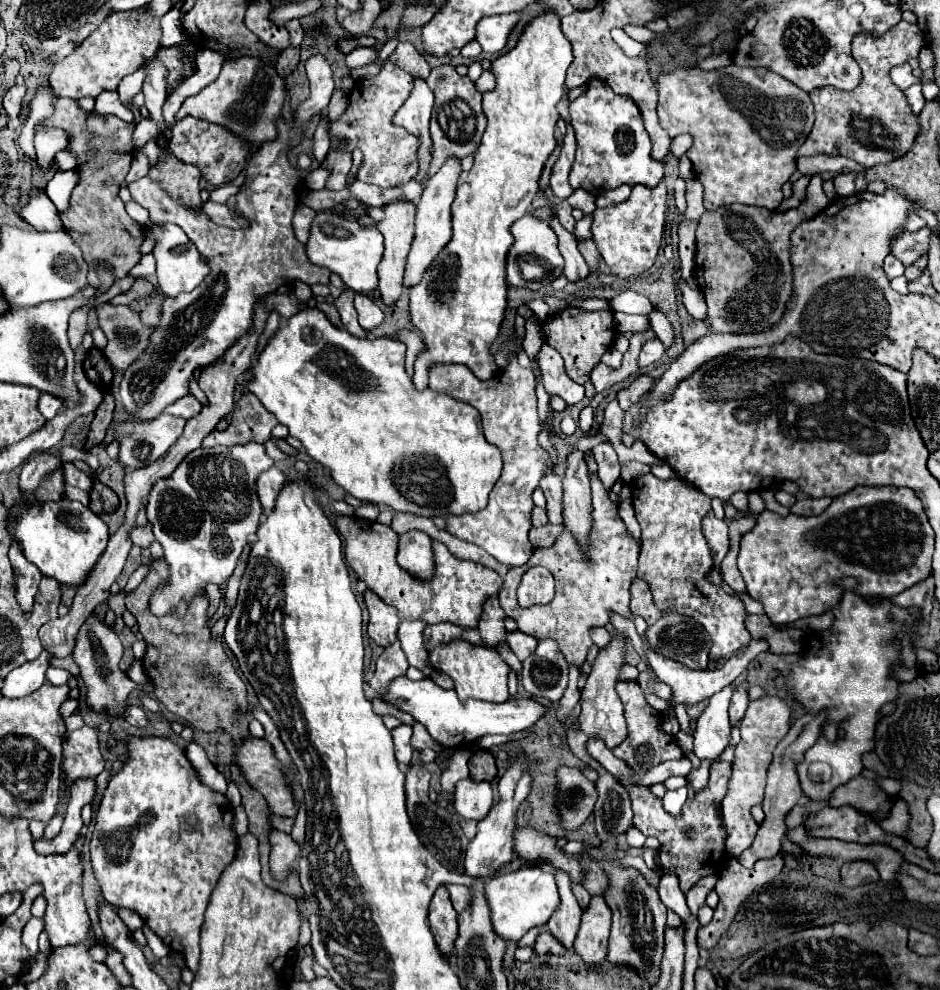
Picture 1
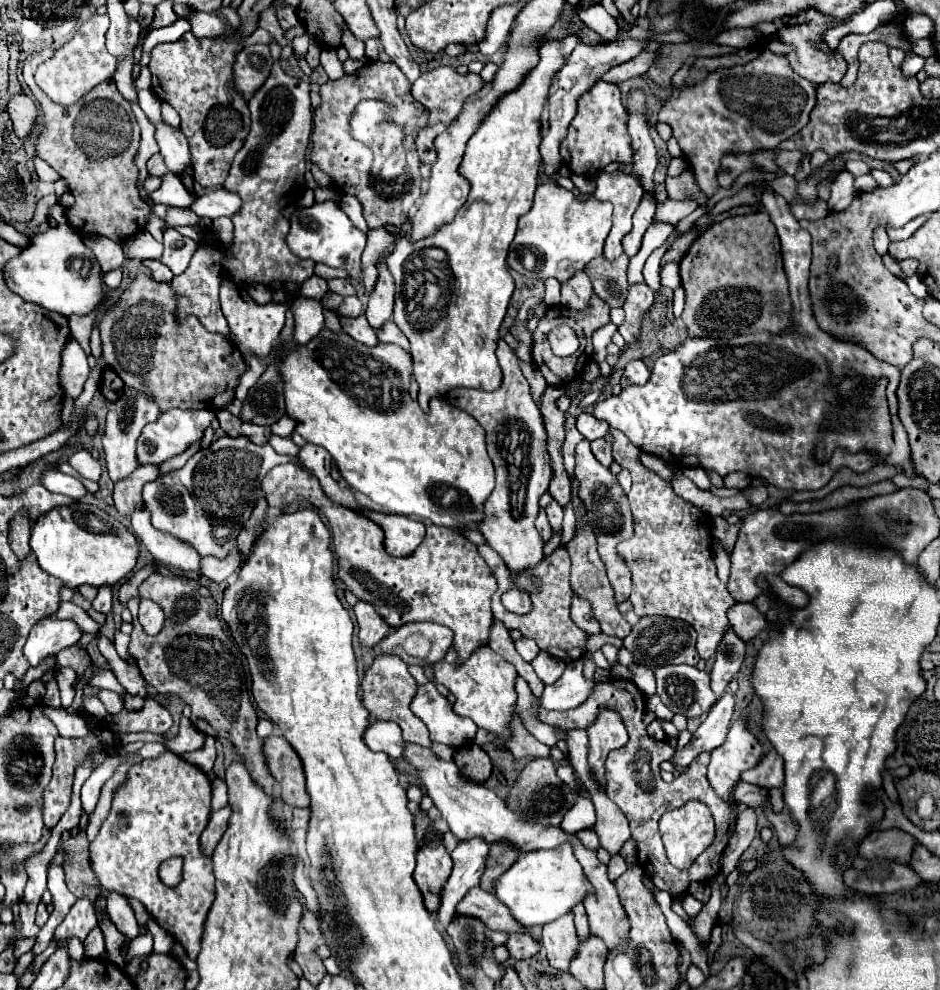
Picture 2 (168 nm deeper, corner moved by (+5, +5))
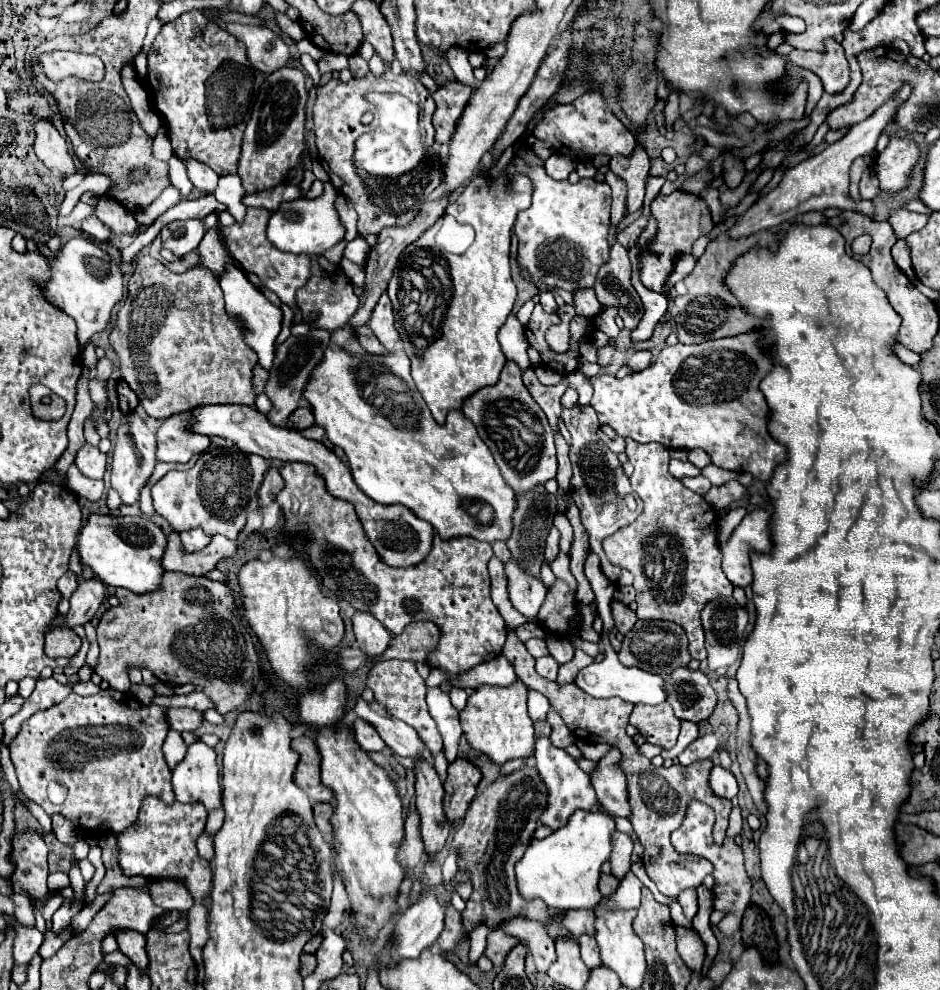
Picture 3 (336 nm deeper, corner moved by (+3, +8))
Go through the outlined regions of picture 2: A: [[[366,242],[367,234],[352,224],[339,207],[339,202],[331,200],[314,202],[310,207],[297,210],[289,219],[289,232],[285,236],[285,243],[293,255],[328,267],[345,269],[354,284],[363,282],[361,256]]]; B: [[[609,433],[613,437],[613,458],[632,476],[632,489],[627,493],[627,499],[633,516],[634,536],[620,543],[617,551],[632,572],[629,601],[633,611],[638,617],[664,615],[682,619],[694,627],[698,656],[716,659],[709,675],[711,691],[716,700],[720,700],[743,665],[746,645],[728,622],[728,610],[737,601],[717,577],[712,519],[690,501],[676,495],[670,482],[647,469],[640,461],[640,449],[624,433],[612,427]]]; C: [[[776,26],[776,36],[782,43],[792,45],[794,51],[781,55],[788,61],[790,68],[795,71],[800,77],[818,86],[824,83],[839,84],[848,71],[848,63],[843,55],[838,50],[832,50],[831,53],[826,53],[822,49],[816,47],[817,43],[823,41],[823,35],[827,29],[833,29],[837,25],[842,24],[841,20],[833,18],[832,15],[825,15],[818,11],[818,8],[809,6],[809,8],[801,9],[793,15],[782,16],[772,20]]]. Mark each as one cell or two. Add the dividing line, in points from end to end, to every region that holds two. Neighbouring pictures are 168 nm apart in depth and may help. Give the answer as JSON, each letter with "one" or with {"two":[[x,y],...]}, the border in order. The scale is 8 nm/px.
{"A":"one","B":{"two":[[729,625],[724,632],[722,641],[716,648],[715,657]]},"C":"one"}

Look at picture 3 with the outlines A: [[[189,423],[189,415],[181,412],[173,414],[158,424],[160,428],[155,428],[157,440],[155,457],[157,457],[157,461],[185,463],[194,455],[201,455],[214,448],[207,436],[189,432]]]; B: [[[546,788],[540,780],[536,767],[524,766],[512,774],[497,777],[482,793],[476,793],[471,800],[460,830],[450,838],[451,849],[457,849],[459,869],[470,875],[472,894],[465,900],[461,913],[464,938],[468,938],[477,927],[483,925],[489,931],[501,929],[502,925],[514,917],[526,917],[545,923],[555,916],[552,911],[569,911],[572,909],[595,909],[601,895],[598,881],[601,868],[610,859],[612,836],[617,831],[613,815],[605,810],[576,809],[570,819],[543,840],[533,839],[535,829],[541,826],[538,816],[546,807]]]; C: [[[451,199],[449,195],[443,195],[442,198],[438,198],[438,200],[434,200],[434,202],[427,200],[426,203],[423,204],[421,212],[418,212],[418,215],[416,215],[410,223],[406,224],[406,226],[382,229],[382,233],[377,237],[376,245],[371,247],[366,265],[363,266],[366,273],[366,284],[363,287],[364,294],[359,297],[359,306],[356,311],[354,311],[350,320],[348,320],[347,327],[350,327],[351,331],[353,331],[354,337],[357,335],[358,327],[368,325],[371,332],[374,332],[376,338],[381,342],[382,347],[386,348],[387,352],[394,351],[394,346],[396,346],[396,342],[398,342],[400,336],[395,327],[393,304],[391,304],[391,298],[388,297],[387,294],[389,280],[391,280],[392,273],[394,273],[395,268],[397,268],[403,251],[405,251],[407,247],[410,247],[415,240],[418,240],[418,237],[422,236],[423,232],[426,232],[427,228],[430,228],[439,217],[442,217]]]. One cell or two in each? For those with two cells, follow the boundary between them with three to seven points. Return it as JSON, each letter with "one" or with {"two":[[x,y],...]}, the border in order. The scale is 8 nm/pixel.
{"A":"one","B":{"two":[[532,838],[514,866],[516,887],[525,899],[539,898],[552,910]]},"C":{"two":[[386,293],[384,292],[378,298],[367,321],[368,324]]}}

